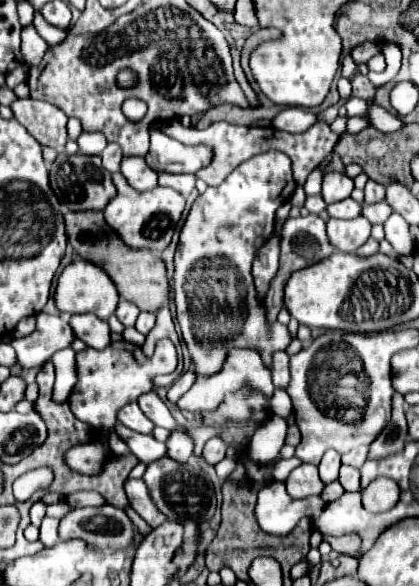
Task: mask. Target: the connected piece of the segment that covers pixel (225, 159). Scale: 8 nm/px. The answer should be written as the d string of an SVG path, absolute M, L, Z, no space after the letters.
M166 121L166 123L162 123L162 131L168 137L174 137L174 139L178 139L184 145L206 143L206 145L210 145L214 149L212 163L206 169L202 169L202 171L196 173L196 177L202 179L208 185L220 185L234 171L234 167L238 167L246 159L250 159L250 157L254 157L258 153L264 153L268 149L286 153L290 157L290 161L292 161L294 181L298 185L304 185L306 183L306 177L310 175L310 171L316 169L324 161L324 157L334 149L334 145L338 143L338 135L334 135L330 131L330 125L324 123L324 121L318 121L314 127L310 127L306 133L300 133L300 135L278 131L274 127L240 127L240 125L232 125L232 123L226 123L226 121L212 123L206 129L184 127L180 121Z

